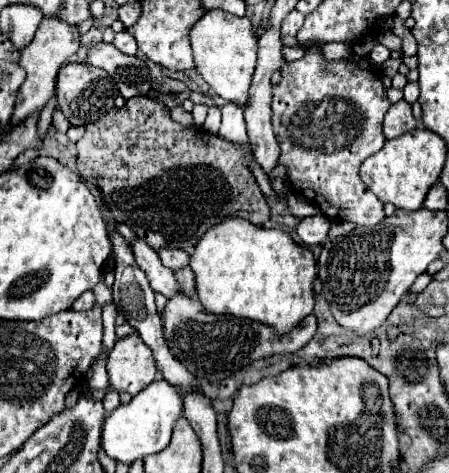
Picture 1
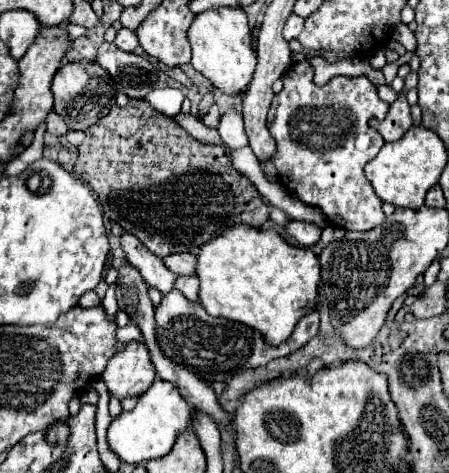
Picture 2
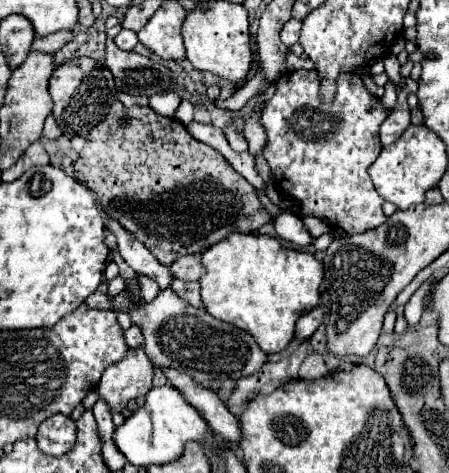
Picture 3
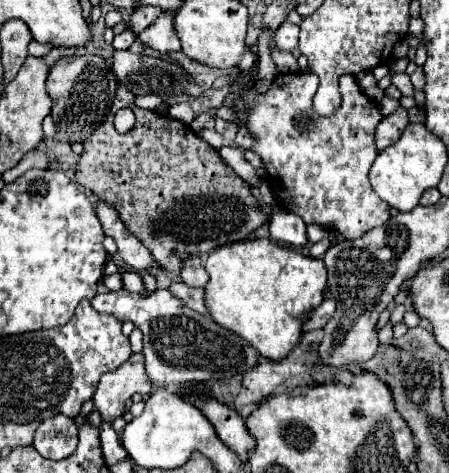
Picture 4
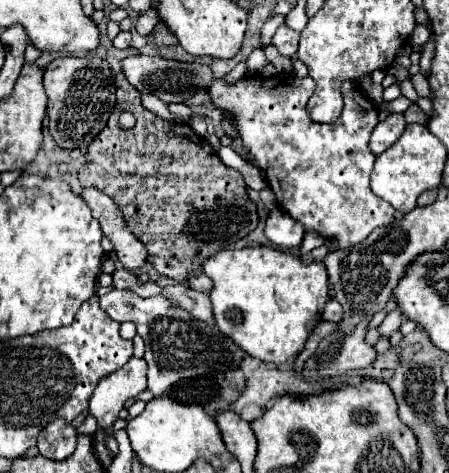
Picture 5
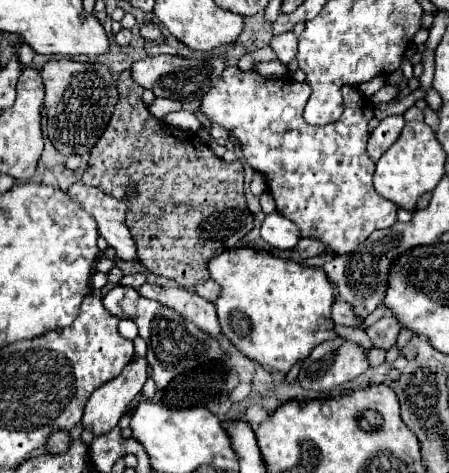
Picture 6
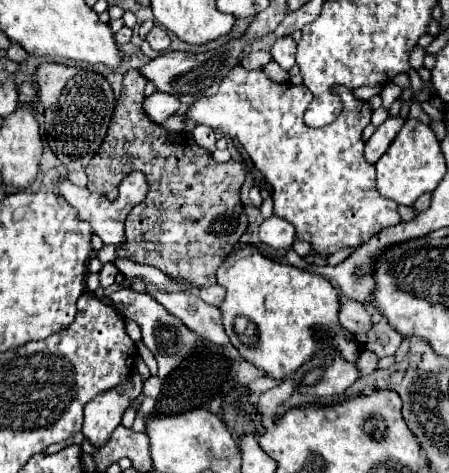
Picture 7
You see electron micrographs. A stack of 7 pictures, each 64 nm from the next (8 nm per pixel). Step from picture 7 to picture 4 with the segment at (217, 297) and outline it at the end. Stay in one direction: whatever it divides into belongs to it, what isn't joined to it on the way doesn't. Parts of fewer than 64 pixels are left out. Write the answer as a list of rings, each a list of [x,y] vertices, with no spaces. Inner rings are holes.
[[[188,258],[188,260],[184,262],[180,280],[182,280],[184,284],[192,286],[192,288],[206,288],[206,284],[208,284],[208,272],[204,270],[202,260],[200,260],[200,258]]]

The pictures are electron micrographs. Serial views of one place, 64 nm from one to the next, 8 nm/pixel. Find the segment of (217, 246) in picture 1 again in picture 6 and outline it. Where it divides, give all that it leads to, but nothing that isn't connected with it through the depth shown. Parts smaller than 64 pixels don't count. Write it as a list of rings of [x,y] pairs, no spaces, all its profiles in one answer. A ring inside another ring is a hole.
[[[232,248],[212,258],[208,270],[222,288],[216,310],[224,336],[262,368],[286,374],[294,364],[306,360],[314,346],[340,338],[332,322],[334,286],[322,268],[262,256],[254,248]]]

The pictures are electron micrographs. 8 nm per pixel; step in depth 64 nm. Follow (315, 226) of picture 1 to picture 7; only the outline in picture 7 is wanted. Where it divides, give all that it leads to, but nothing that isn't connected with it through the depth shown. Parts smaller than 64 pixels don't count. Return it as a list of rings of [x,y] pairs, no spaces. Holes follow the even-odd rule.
[[[272,216],[262,222],[260,240],[264,244],[268,244],[270,248],[286,248],[288,250],[296,238],[294,238],[294,228],[290,222]]]

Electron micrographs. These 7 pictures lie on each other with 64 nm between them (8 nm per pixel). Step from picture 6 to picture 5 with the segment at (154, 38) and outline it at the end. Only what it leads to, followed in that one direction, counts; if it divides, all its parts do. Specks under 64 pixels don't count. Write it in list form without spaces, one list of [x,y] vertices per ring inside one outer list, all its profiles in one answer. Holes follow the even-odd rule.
[[[150,10],[146,14],[140,14],[140,18],[136,20],[136,30],[140,36],[150,36],[154,32],[154,26],[158,22],[158,12],[156,10]]]

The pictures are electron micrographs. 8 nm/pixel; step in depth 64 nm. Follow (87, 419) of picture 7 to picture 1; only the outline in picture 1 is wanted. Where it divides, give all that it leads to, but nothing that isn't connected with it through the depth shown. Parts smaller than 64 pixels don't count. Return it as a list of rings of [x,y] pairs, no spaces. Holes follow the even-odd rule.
[[[138,334],[116,342],[108,356],[106,370],[110,388],[116,392],[128,392],[130,396],[136,396],[156,380],[156,364],[152,352]]]

